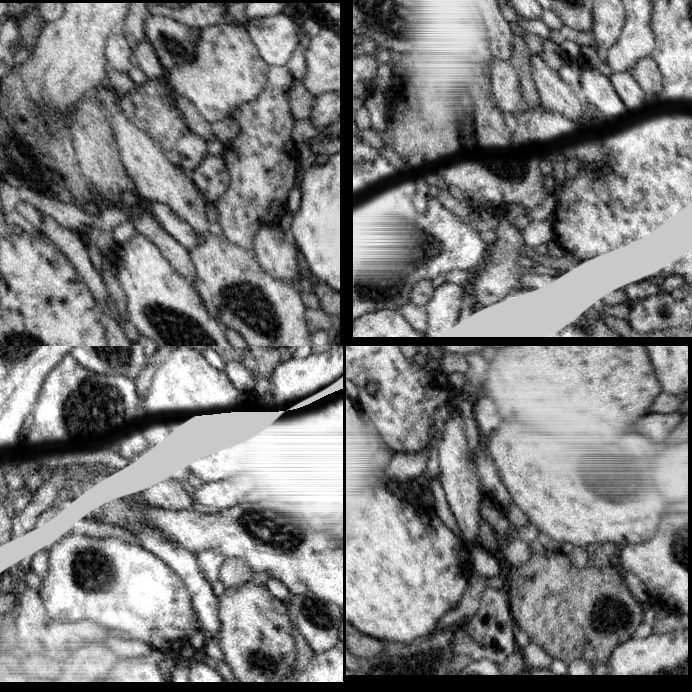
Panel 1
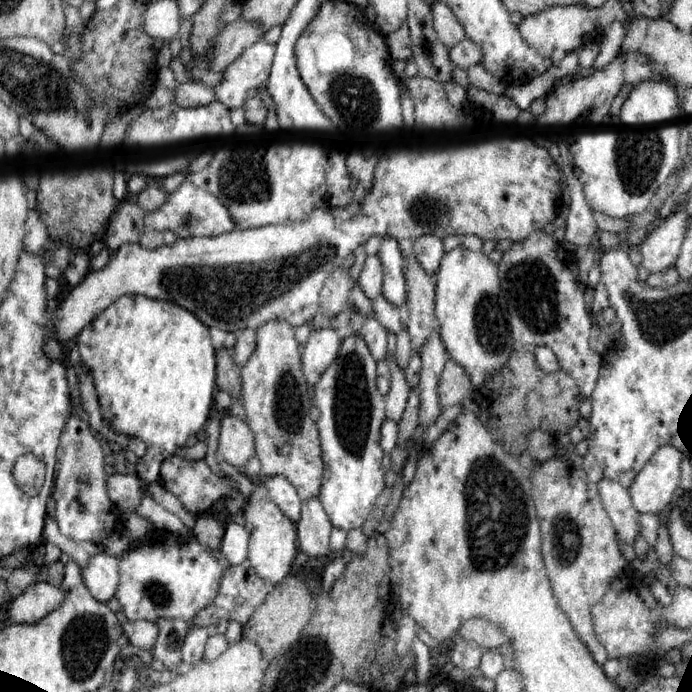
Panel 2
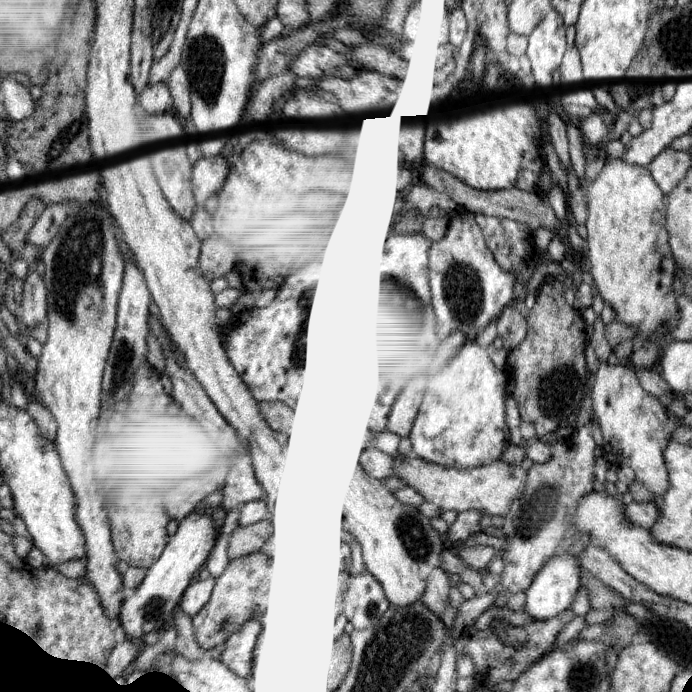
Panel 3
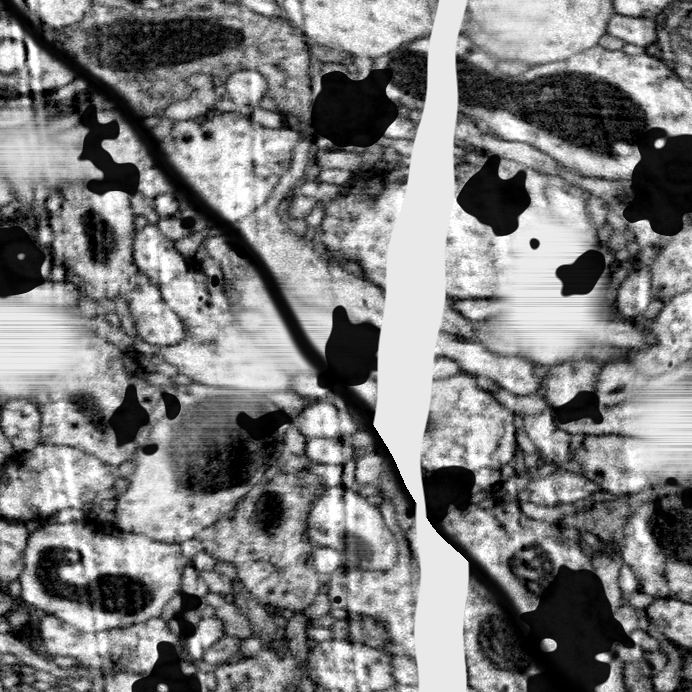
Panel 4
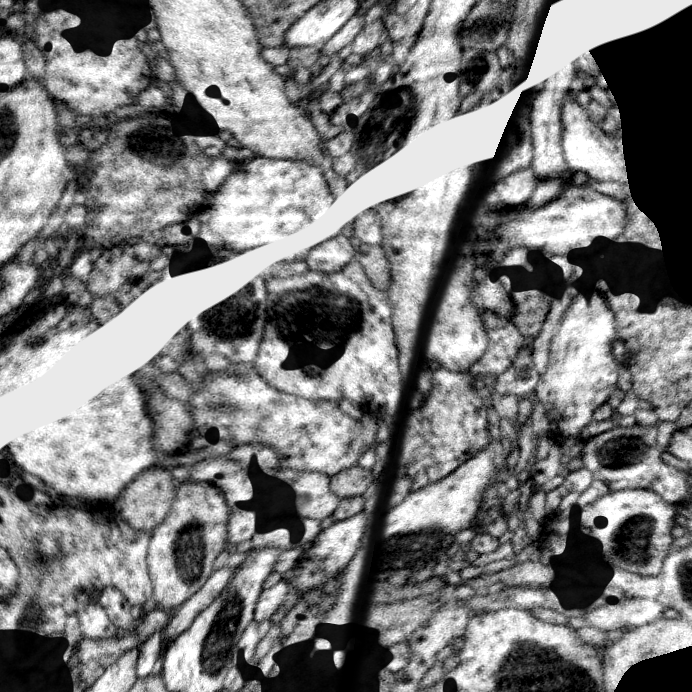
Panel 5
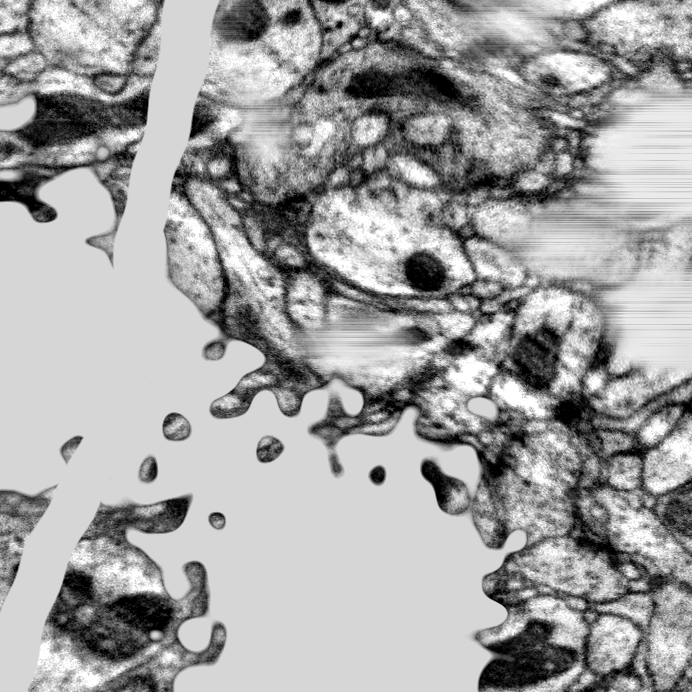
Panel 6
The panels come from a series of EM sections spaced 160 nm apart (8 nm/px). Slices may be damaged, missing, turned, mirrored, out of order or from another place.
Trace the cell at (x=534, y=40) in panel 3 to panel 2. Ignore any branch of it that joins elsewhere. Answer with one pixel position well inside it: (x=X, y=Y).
(x=101, y=573)

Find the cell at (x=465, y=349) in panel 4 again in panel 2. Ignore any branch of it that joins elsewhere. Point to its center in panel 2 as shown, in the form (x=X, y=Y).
(x=281, y=489)

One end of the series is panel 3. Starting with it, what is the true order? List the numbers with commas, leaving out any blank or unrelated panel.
3, 5, 1, 2, 6, 4

